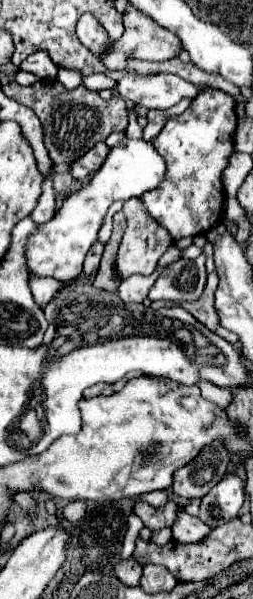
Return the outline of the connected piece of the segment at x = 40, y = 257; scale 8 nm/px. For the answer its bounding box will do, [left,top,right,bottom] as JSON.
[27,138,165,280]

